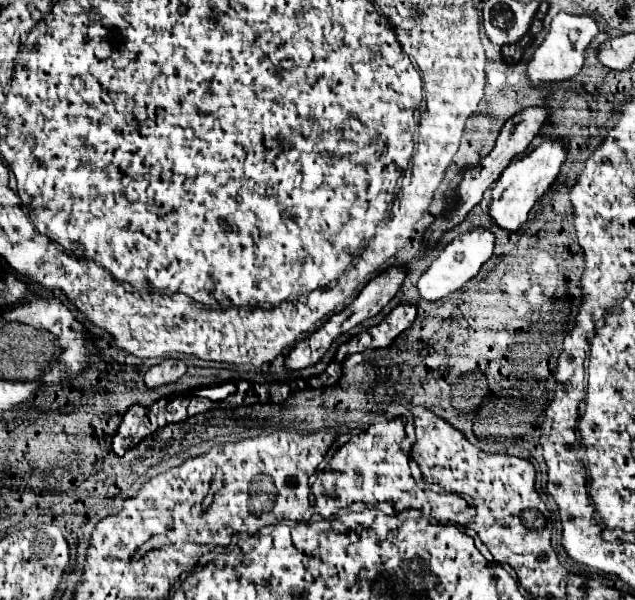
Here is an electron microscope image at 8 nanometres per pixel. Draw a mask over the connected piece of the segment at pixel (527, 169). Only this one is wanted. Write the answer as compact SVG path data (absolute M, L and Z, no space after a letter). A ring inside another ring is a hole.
M546 139L542 145L538 145L532 153L526 157L512 161L492 187L492 203L488 209L488 215L492 223L504 231L518 231L520 225L528 219L528 211L534 207L534 203L548 191L548 187L554 183L562 163L566 159L566 143L560 139Z

